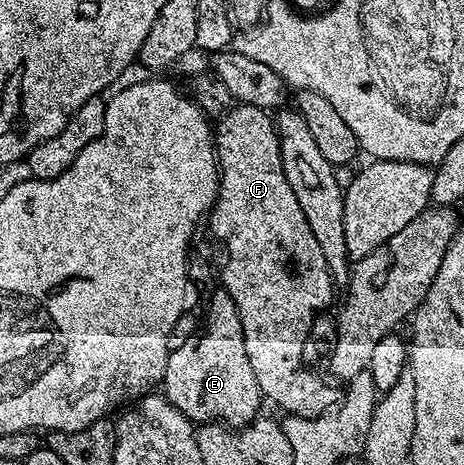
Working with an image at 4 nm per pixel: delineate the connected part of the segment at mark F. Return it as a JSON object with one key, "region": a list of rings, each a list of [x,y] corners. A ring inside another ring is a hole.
{"region":[[[246,103],[234,105],[229,108],[226,115],[221,116],[215,127],[215,146],[217,148],[217,161],[221,172],[221,184],[217,190],[217,199],[213,203],[213,210],[207,216],[207,227],[209,231],[225,246],[225,255],[229,260],[225,268],[219,271],[219,283],[223,290],[235,301],[235,309],[239,309],[239,321],[243,325],[243,345],[247,345],[247,361],[251,361],[251,369],[255,372],[255,381],[259,381],[259,389],[266,400],[269,399],[277,407],[282,407],[285,415],[298,415],[304,419],[319,417],[324,411],[334,406],[339,399],[339,391],[329,383],[324,383],[313,371],[304,371],[301,362],[305,359],[305,342],[309,339],[309,330],[313,327],[313,318],[317,311],[321,311],[333,299],[335,284],[329,275],[327,261],[324,260],[323,252],[315,239],[307,220],[303,217],[303,211],[287,183],[287,177],[283,173],[283,159],[280,157],[280,137],[277,135],[277,123],[274,116],[261,107],[252,107]]]}

